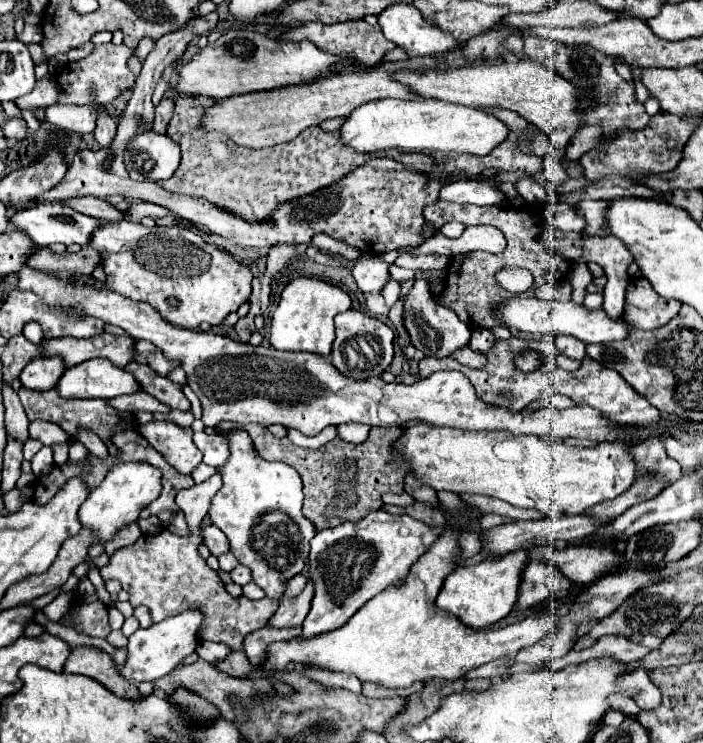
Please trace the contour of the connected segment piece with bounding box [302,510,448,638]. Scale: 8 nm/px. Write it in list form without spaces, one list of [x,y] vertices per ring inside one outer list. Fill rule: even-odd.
[[[378,510],[378,512],[368,514],[360,522],[344,522],[340,526],[316,532],[316,536],[310,540],[310,558],[308,558],[310,560],[308,572],[310,572],[310,578],[314,580],[316,594],[312,600],[310,614],[304,620],[302,638],[320,636],[324,632],[342,628],[370,598],[374,598],[376,594],[384,592],[390,586],[402,584],[402,580],[410,572],[412,564],[440,538],[442,530],[446,530],[446,528],[448,528],[448,524],[444,524],[442,528],[436,528],[436,526],[428,526],[412,516],[406,516],[406,514],[394,516],[394,514],[388,514],[386,510]]]

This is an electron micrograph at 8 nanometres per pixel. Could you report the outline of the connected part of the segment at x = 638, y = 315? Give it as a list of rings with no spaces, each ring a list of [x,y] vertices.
[[[646,278],[630,280],[626,288],[624,316],[640,330],[652,330],[662,324],[668,324],[680,310],[680,302],[660,298]]]

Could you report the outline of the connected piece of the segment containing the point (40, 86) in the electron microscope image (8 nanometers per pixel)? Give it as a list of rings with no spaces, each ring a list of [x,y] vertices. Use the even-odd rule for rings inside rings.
[[[48,74],[36,82],[30,94],[17,98],[15,103],[22,110],[33,110],[54,105],[59,96],[56,85],[54,76]]]

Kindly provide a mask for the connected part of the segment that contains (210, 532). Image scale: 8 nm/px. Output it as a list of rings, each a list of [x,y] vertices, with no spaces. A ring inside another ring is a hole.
[[[214,524],[204,526],[204,528],[202,528],[202,536],[204,536],[204,544],[210,548],[210,552],[212,552],[214,556],[220,556],[222,552],[228,552],[228,550],[230,550],[224,532],[222,532],[220,528],[216,528]]]

